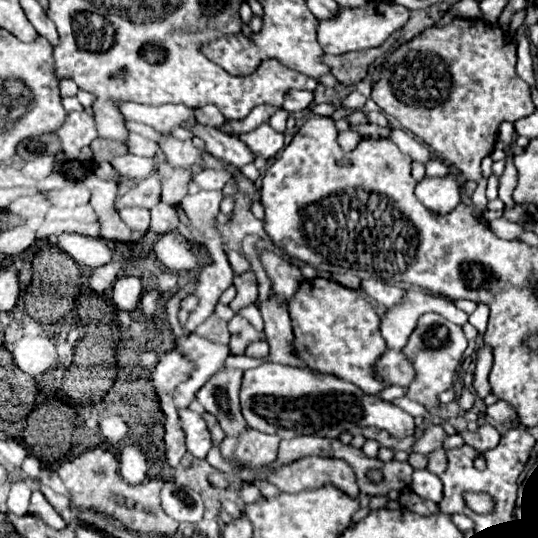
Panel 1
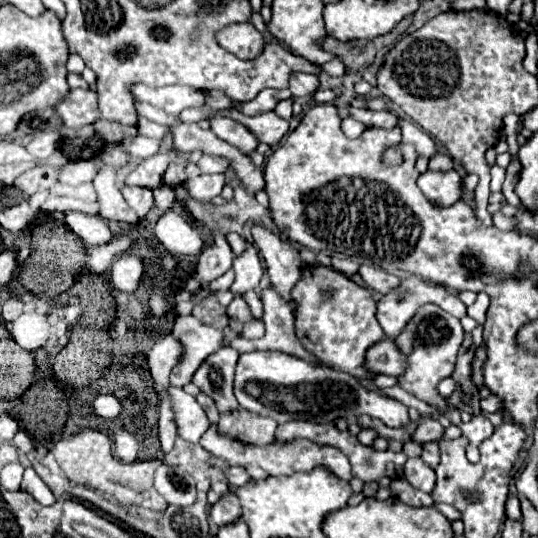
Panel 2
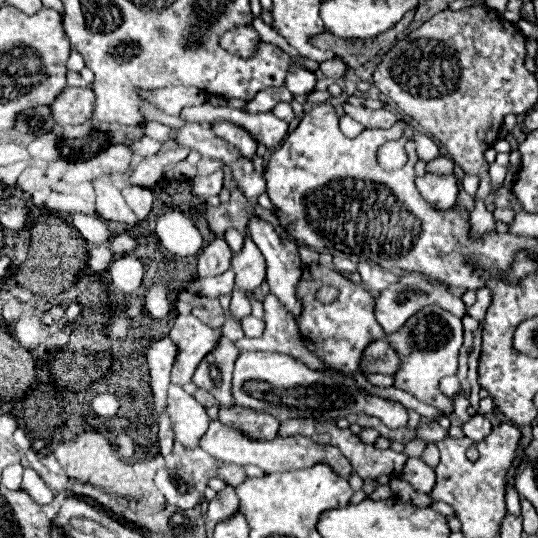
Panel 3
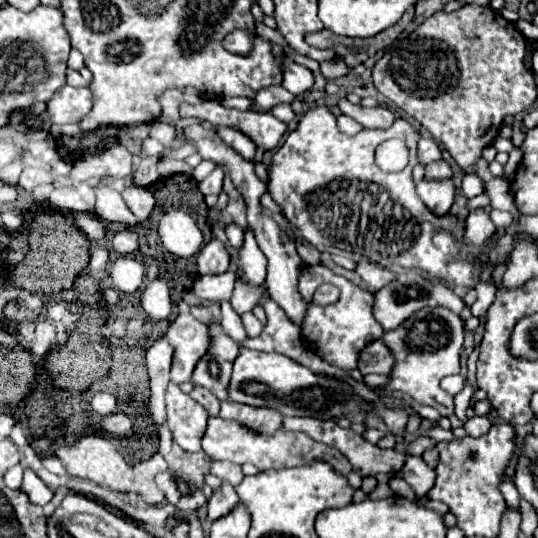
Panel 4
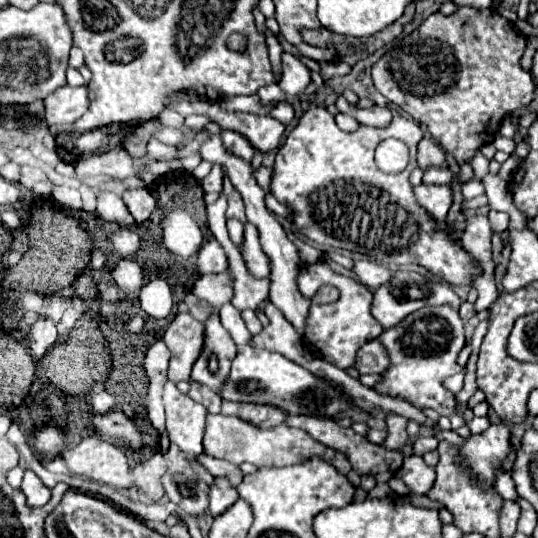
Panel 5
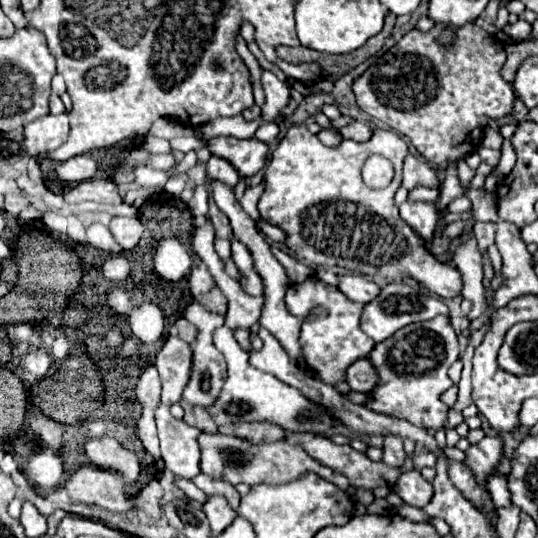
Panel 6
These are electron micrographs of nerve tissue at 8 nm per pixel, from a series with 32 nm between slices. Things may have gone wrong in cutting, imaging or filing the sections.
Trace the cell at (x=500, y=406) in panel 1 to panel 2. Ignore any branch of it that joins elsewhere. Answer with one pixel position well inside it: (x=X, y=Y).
(x=491, y=405)

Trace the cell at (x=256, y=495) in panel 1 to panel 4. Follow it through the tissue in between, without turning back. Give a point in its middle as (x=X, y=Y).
(x=233, y=473)

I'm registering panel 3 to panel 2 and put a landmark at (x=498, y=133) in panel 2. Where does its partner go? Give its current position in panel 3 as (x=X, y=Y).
(x=498, y=133)

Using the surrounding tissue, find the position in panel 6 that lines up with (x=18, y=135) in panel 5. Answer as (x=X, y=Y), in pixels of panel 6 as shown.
(x=3, y=166)

